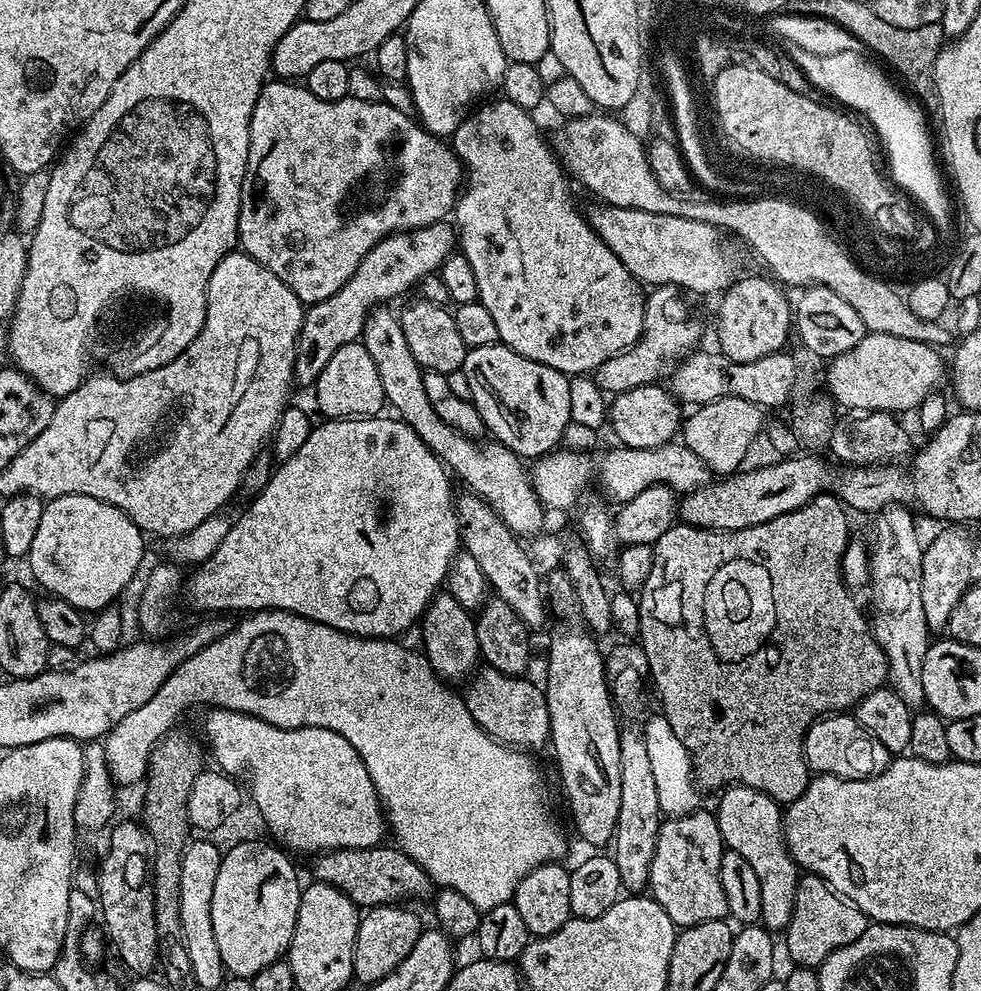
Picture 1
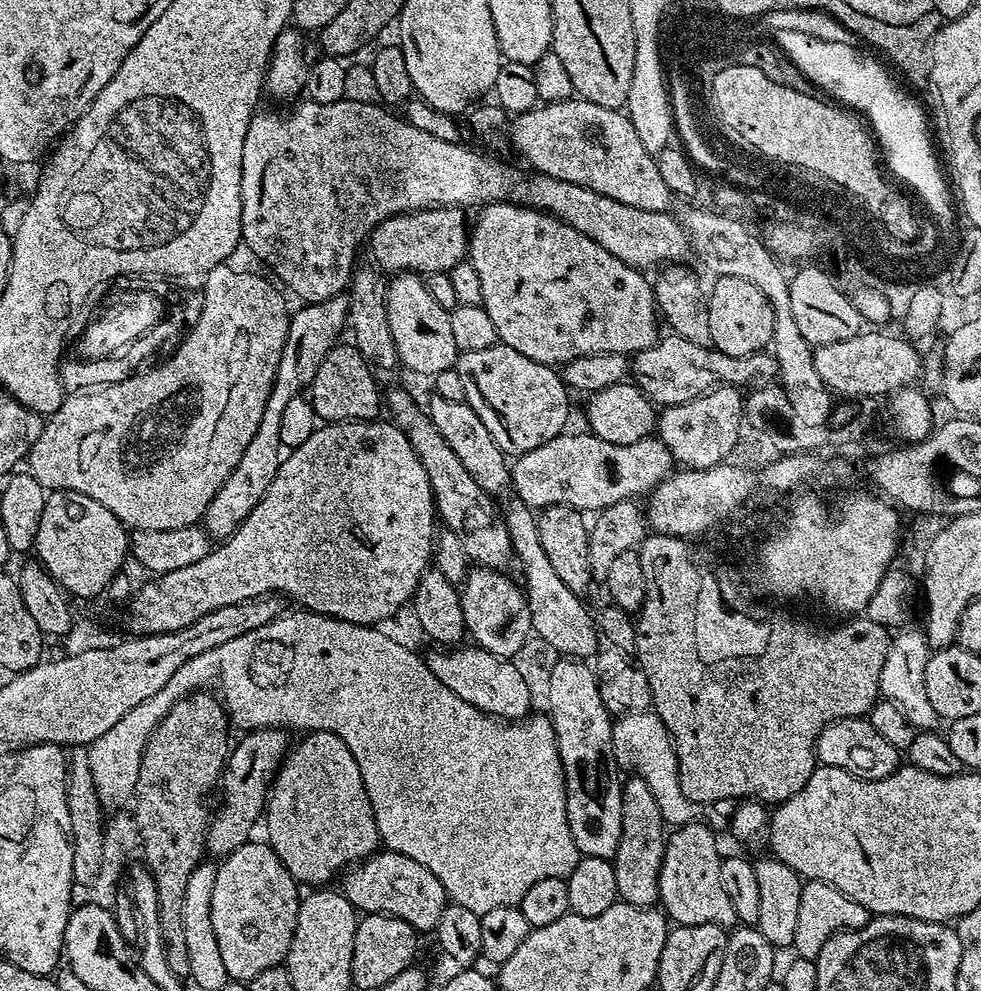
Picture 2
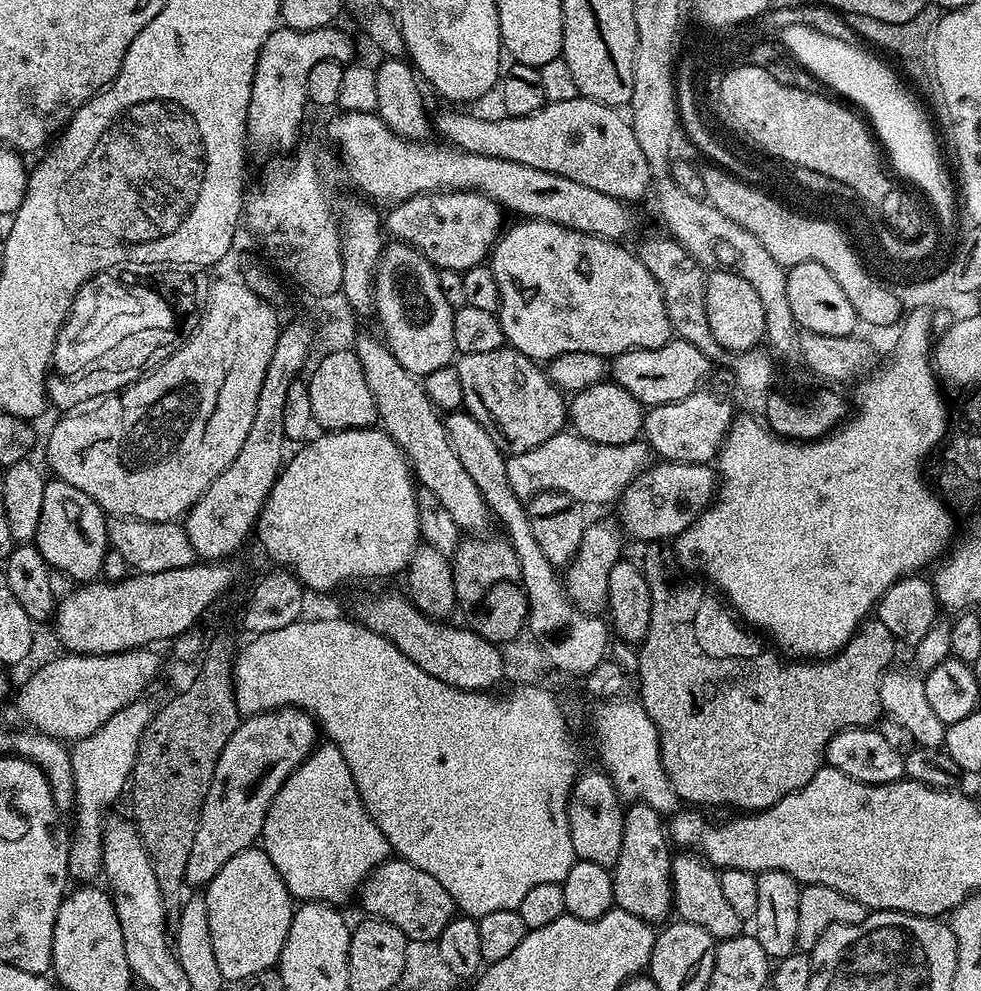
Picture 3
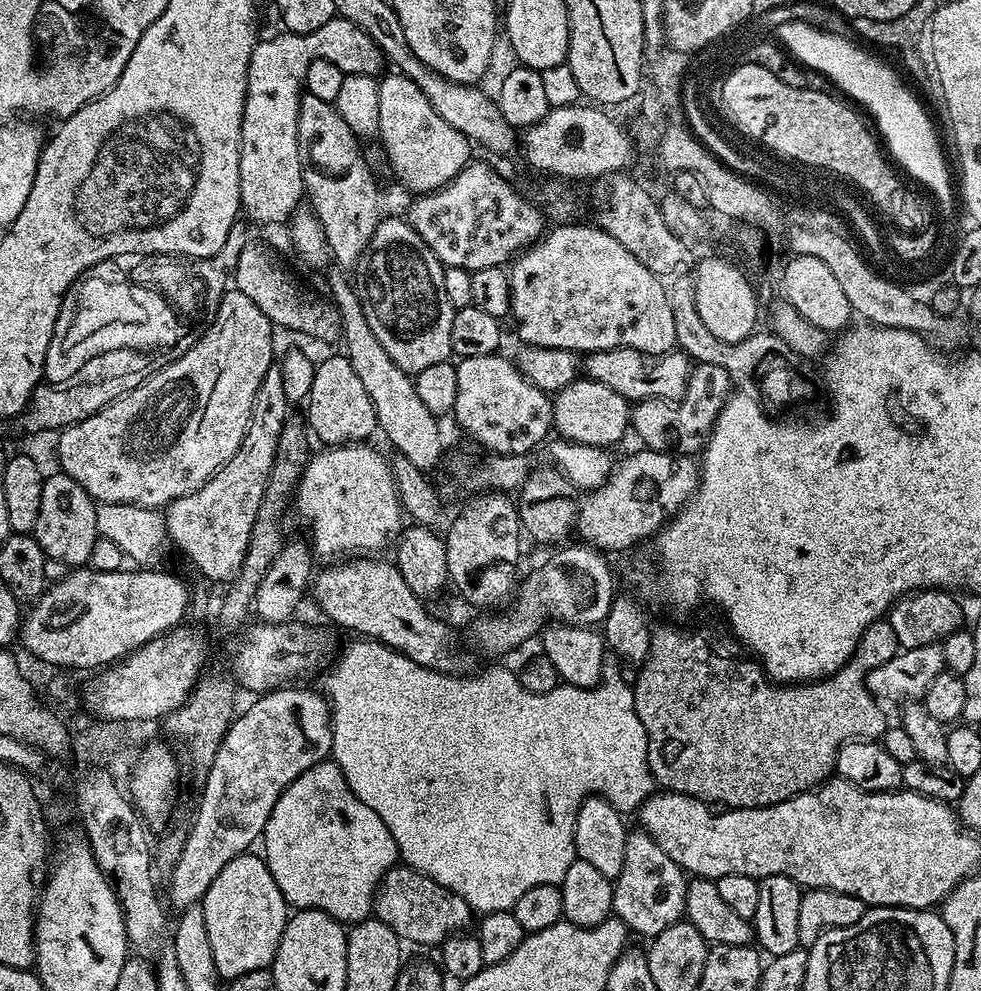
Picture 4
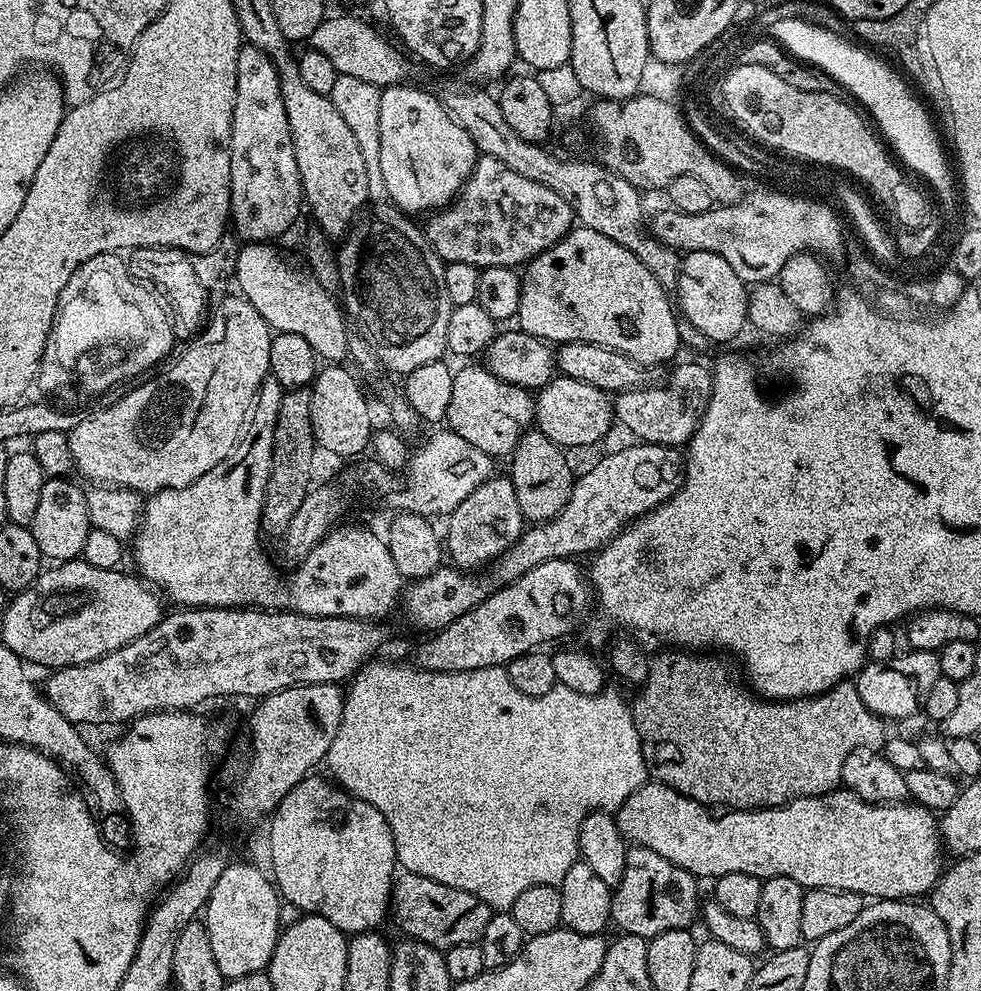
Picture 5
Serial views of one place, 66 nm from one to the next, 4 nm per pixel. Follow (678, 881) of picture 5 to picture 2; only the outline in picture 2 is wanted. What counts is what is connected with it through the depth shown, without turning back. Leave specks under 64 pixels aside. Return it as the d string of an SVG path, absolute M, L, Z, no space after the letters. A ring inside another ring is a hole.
M629 775L622 784L622 838L612 860L614 878L618 878L618 897L623 903L651 908L659 901L665 843L666 825L650 786L640 776Z

